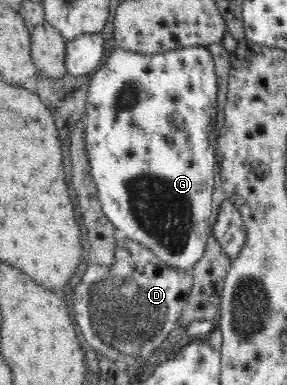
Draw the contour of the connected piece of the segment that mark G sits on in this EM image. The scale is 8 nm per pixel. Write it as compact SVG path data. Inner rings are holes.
M116 46L112 48L106 62L101 64L89 82L89 91L86 96L84 114L85 123L85 145L88 148L88 160L90 160L90 172L92 172L93 184L96 185L97 200L100 208L110 225L114 227L117 235L140 243L147 247L160 260L178 269L192 269L198 263L207 250L208 238L210 238L210 217L212 216L212 201L214 198L214 164L216 164L215 146L216 138L216 72L214 72L214 61L207 47L190 46L188 48L169 50L161 53L142 54L127 51Z

